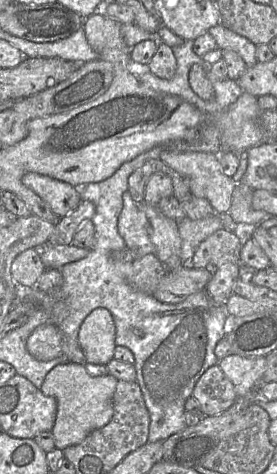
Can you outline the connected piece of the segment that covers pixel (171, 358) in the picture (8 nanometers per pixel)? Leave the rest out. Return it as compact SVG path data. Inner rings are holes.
M155 147L153 149L150 149L140 155L138 155L136 158L134 158L131 161L128 161L120 166L120 168L109 178L107 178L104 181L98 182L98 183L90 183L85 184L82 186L74 186L78 187L78 190L80 192L80 196L82 200L88 200L91 201L95 205L95 214L93 218L91 219L91 222L93 223L95 227L95 245L94 247L89 251L88 255L84 257L83 259L80 259L78 261L65 264L62 266L59 270L62 274L63 284L61 285L61 288L55 292L46 292L48 294L55 294L57 297L57 300L63 301L65 303L65 306L67 308L67 315L63 317L60 320L57 320L56 322L52 322L56 324L61 332L63 333L64 337L68 340L68 342L71 342L75 340L78 342L78 333L80 326L84 319L95 309L97 308L105 308L107 309L114 320L115 324L115 344L116 346L122 346L130 349L132 353L134 354L135 362L134 367L136 369L136 383L139 385L140 390L142 392L146 408L150 415L150 424L149 424L149 432L148 432L148 441L147 442L155 442L155 441L164 441L169 436L179 432L184 427L186 427L184 422L184 412L185 412L185 402L186 400L192 396L194 386L200 376L211 366L217 364L218 359L214 354L214 349L217 345L217 343L227 335L227 329L228 325L230 323L230 316L225 310L224 305L223 306L217 306L212 304L210 298L208 297L208 294L205 290L199 291L197 293L194 293L187 297L183 302L177 303L177 304L166 304L161 303L157 299L153 297L153 295L144 293L140 290L135 289L127 282L127 277L130 275L131 267L132 267L132 260L114 260L111 258L111 252L113 251L122 251L126 248L124 240L120 237L117 229L117 223L118 218L120 215L120 212L122 210L123 206L123 194L128 190L128 178L129 176L138 168L140 168L144 163L146 163L148 160L151 159L158 159L160 156L161 151L163 150L163 147Z

